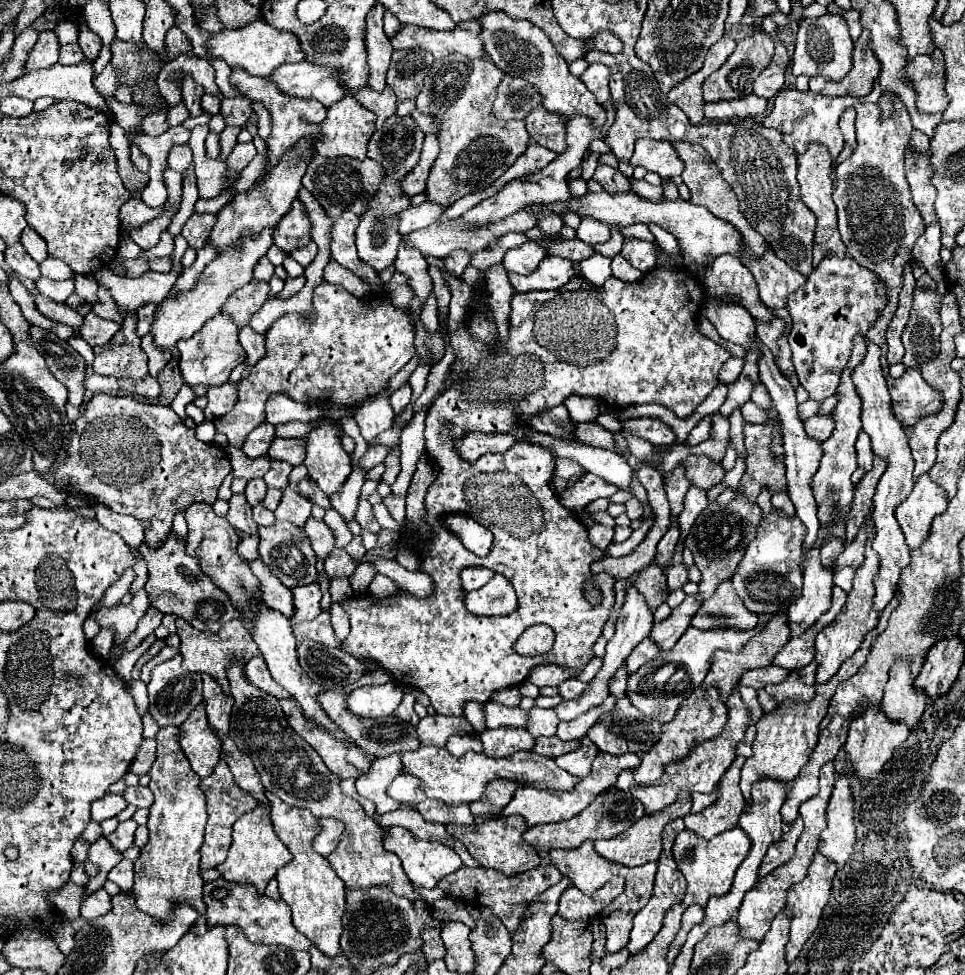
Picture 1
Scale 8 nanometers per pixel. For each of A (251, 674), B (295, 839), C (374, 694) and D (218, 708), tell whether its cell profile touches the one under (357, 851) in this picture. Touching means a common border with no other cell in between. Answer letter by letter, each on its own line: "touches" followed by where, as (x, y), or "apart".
A: touches (257, 687)
B: touches (293, 805)
C: apart
D: touches (230, 714)

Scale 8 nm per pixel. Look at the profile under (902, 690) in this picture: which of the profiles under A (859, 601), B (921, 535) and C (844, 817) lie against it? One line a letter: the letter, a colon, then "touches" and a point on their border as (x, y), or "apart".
A: apart
B: apart
C: apart

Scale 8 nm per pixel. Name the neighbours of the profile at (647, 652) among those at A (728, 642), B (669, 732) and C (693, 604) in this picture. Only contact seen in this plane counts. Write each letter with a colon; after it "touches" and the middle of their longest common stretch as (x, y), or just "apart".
A: touches (645, 663)
B: apart
C: touches (655, 643)

